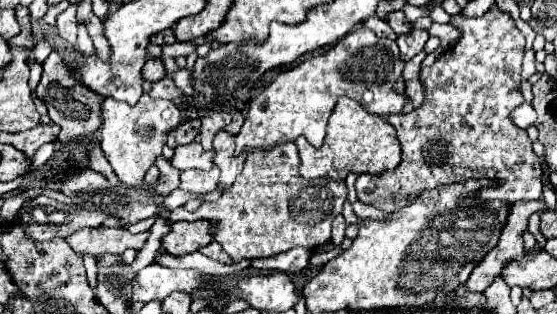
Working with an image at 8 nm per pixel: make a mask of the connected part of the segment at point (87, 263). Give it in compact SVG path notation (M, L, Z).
M90 255L83 256L83 262L87 273L87 280L92 288L97 285L97 262Z

